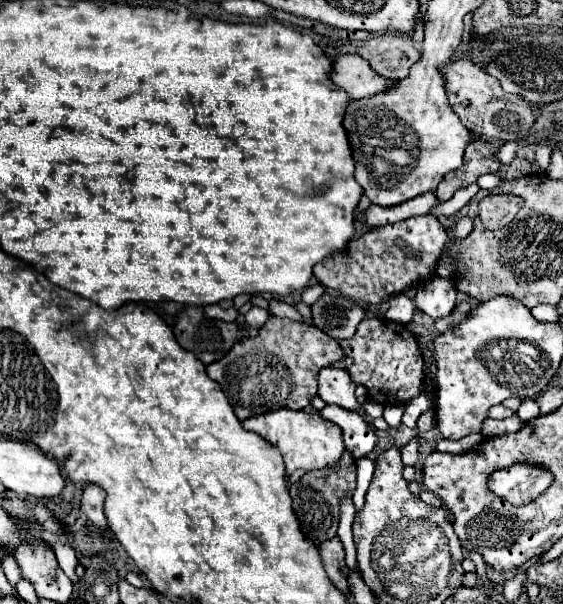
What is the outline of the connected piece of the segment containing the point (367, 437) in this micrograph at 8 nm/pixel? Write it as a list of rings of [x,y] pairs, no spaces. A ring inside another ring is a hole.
[[[326,405],[320,411],[320,415],[324,419],[336,423],[344,431],[346,449],[352,453],[354,459],[360,459],[360,457],[366,457],[368,453],[372,453],[372,449],[376,445],[376,435],[370,429],[370,425],[356,411],[342,409],[338,405]]]

